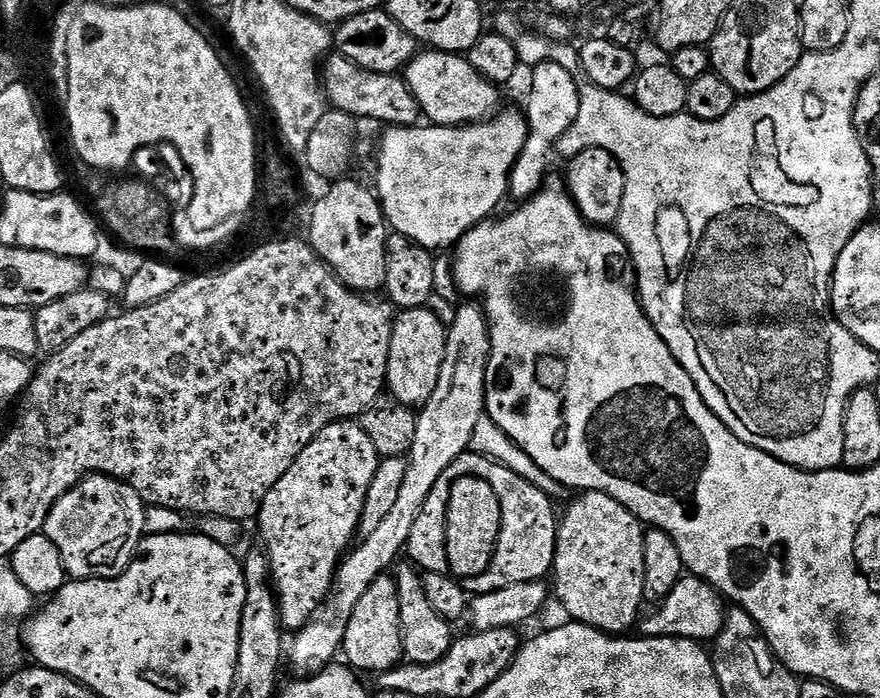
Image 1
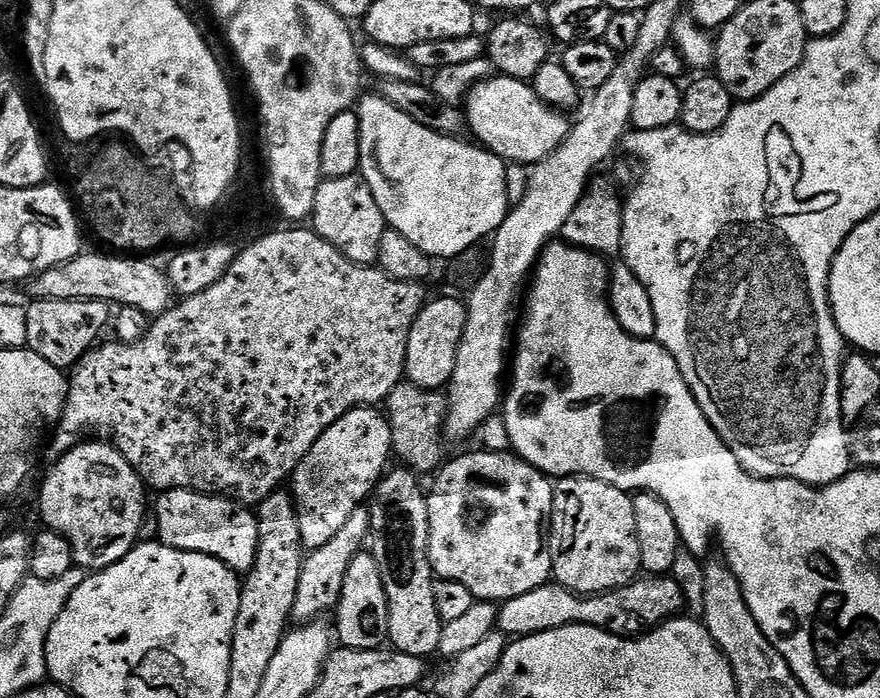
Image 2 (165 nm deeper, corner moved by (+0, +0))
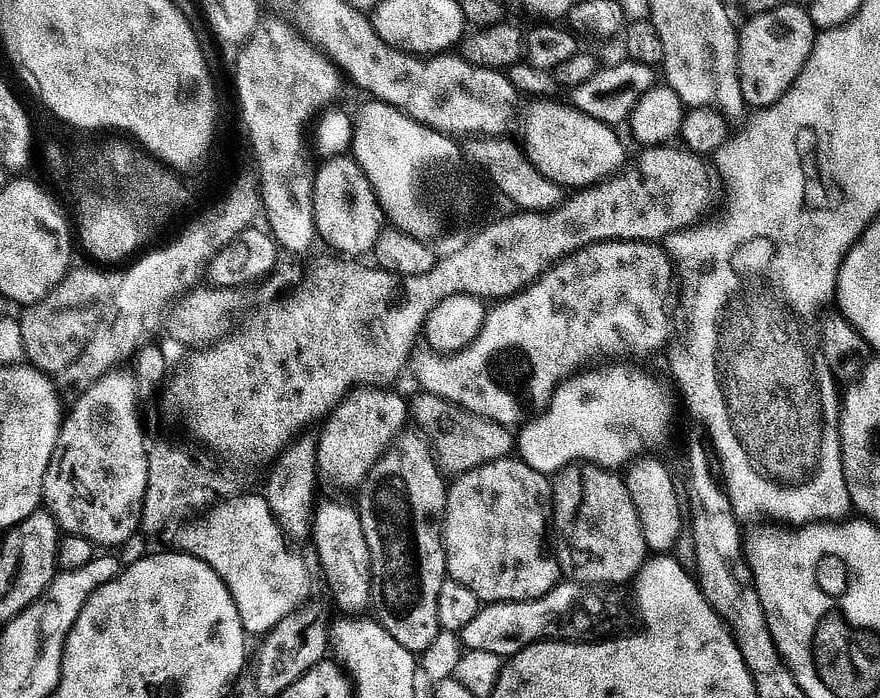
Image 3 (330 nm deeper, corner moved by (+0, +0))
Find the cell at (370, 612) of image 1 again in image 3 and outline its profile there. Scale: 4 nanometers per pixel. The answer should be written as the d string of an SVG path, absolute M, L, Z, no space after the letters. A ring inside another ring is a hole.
M321 503L314 513L310 540L316 543L316 556L324 571L324 580L341 613L367 613L372 603L372 563L370 548L366 546L366 534L362 534L359 511L344 504Z

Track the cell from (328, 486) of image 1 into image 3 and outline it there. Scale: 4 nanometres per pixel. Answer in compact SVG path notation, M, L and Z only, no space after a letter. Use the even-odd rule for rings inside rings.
M361 386L352 389L348 397L344 399L332 413L323 421L324 433L319 433L318 443L318 462L320 463L321 473L328 476L334 483L342 488L359 489L363 482L374 470L374 466L384 457L385 452L391 448L397 436L405 431L406 425L410 420L410 404L407 399L403 400L396 392L388 392L384 386Z

